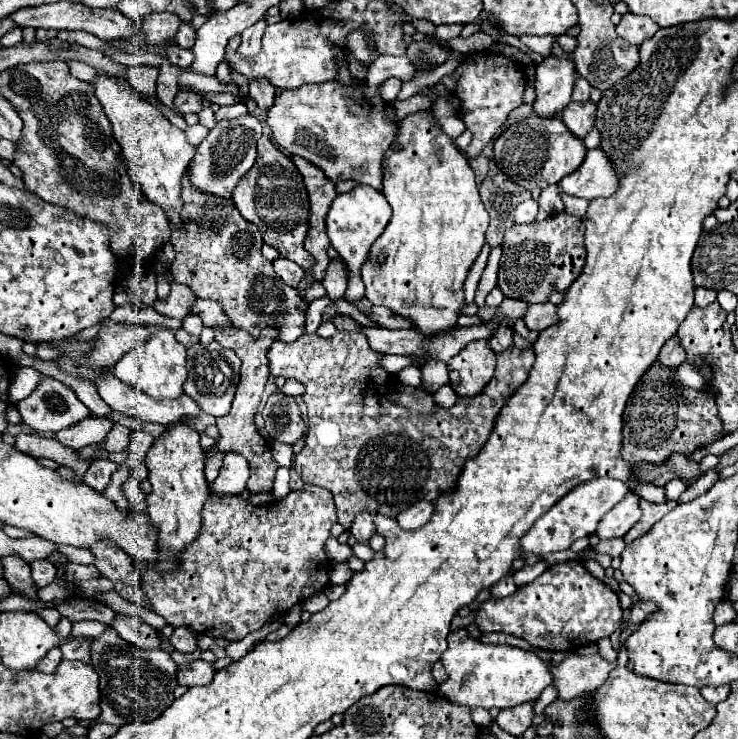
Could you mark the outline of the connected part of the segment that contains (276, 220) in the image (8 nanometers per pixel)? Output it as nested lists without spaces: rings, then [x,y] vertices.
[[[262,136],[258,140],[258,160],[254,168],[238,182],[232,192],[232,202],[238,212],[252,224],[256,224],[262,232],[262,238],[268,246],[276,248],[282,258],[296,262],[300,268],[308,270],[314,264],[314,258],[304,250],[304,238],[308,230],[308,194],[302,182],[302,176],[290,156],[282,154],[270,140],[270,136]]]

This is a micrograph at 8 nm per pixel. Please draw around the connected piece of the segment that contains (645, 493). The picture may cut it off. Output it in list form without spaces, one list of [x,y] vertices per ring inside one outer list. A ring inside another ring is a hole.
[[[636,484],[634,490],[640,494],[640,498],[648,500],[648,502],[664,502],[664,490],[656,488],[654,484]]]

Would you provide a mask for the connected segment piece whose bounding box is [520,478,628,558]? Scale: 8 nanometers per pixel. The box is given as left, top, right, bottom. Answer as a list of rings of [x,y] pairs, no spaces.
[[[594,478],[590,482],[578,484],[562,500],[558,500],[558,504],[554,504],[544,516],[540,516],[540,520],[534,522],[534,526],[522,536],[520,556],[526,558],[528,554],[542,556],[542,554],[550,554],[550,552],[568,550],[574,540],[592,536],[596,532],[596,526],[602,520],[602,516],[608,510],[612,510],[626,496],[626,492],[628,492],[626,484],[618,482],[614,478]]]

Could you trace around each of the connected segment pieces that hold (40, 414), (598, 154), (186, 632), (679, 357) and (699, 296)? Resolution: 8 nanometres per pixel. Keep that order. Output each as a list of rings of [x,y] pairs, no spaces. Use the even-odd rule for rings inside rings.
[[[48,376],[16,408],[22,422],[36,432],[58,432],[90,416],[90,410],[76,398],[72,388]]]
[[[592,148],[582,166],[560,180],[560,188],[564,188],[566,194],[584,200],[606,198],[618,190],[618,172],[614,162],[610,162],[600,148]]]
[[[174,628],[174,632],[172,632],[172,636],[170,636],[170,642],[174,644],[174,648],[178,650],[178,652],[184,652],[184,654],[188,654],[188,652],[194,652],[196,650],[196,634],[190,630],[190,628]]]
[[[678,334],[672,336],[664,348],[660,350],[660,356],[658,360],[664,364],[664,366],[670,366],[670,368],[676,368],[680,366],[684,360],[686,360],[686,352],[682,352],[682,344],[678,344]]]
[[[696,288],[696,302],[694,302],[696,308],[706,308],[714,300],[716,300],[716,290],[712,292],[708,288]]]

